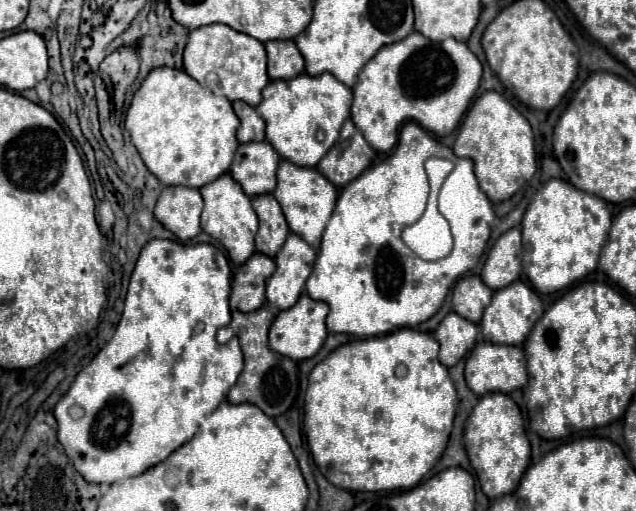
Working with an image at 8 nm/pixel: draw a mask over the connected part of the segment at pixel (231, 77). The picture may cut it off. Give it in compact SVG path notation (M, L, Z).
M207 24L189 32L189 42L183 54L185 72L201 86L209 88L217 96L225 96L231 102L243 100L251 106L261 102L261 92L269 84L267 54L263 42L233 30L227 24Z

